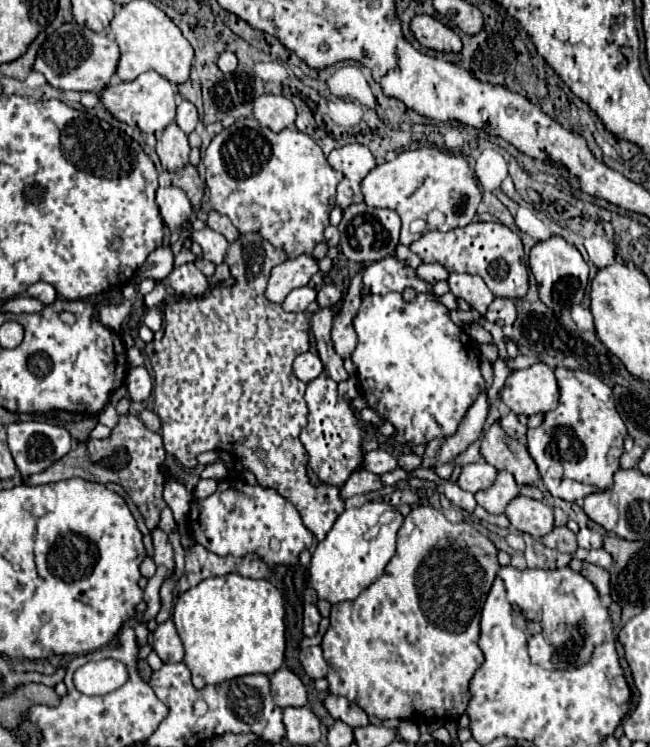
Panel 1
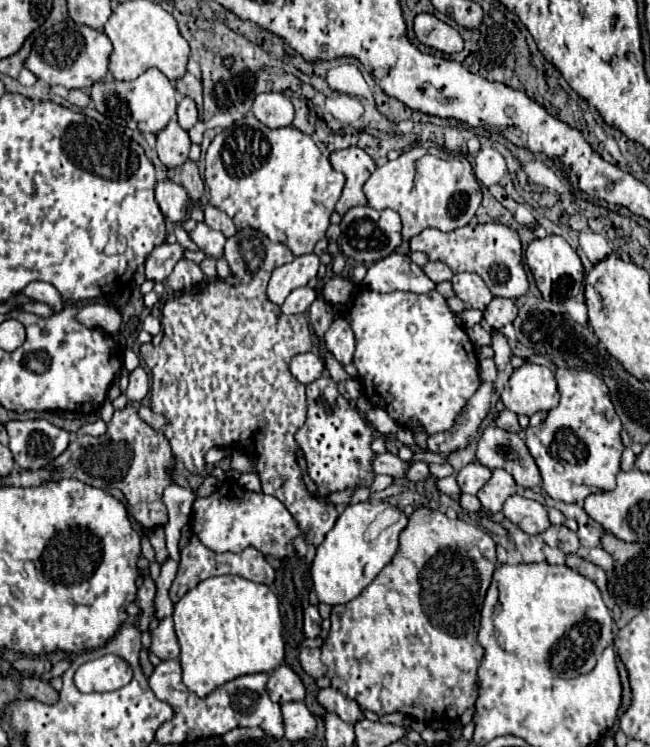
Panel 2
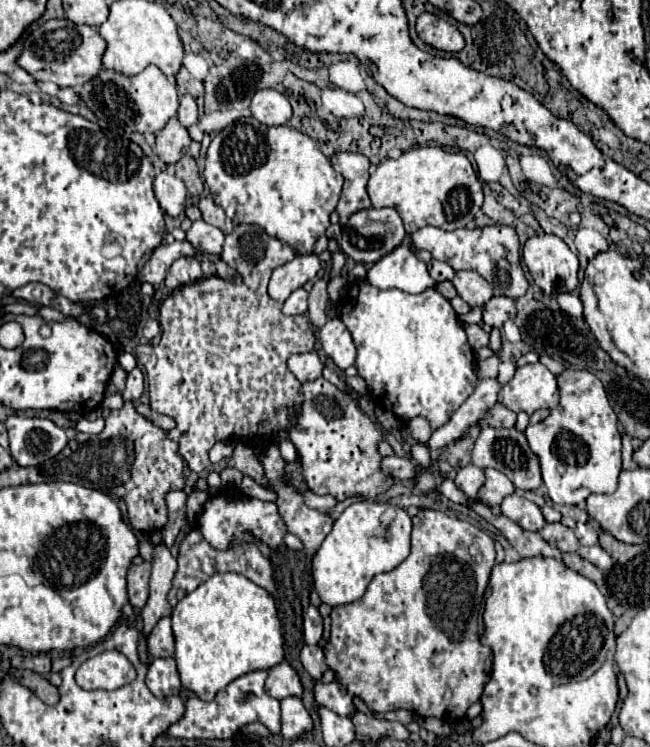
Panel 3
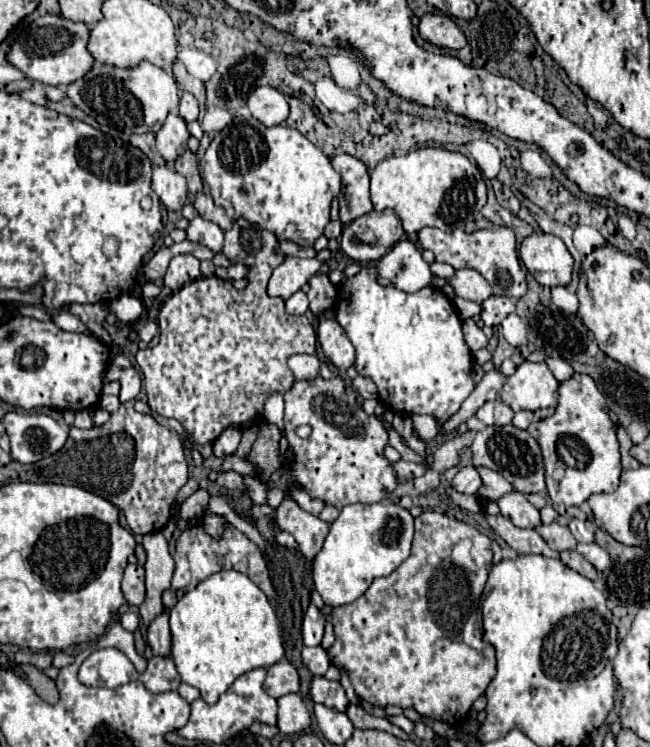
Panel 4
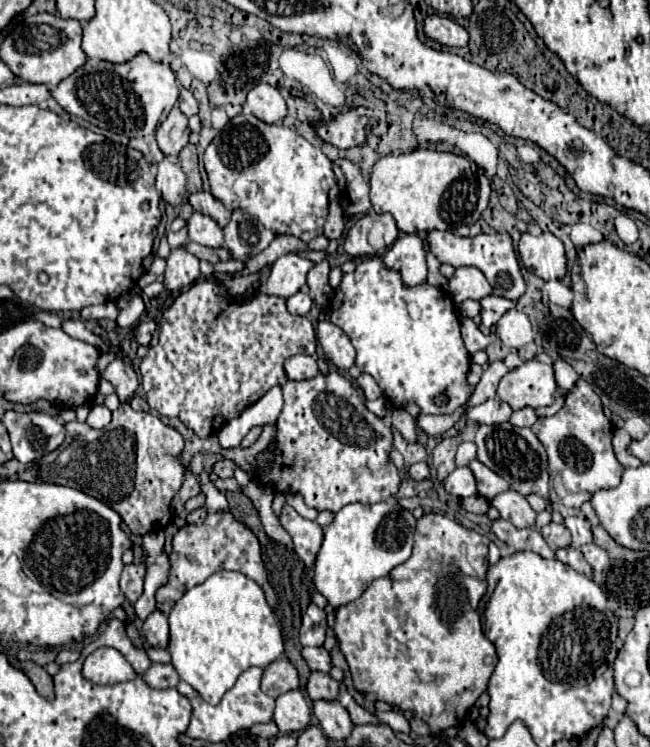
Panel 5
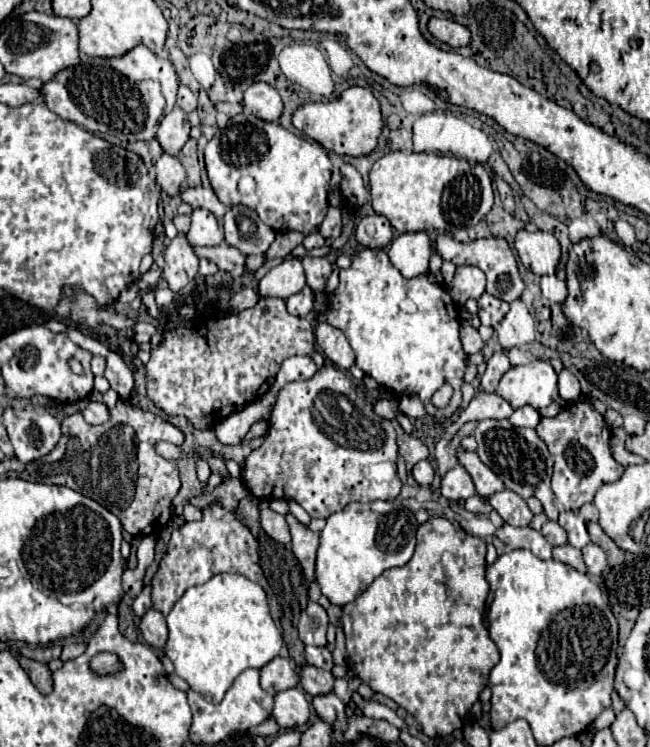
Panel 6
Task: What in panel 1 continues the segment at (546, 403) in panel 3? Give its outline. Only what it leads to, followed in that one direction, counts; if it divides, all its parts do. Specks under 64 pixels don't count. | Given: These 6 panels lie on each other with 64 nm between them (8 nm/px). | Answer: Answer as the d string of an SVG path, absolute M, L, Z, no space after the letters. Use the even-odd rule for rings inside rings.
M536 362L526 370L512 370L502 388L502 402L514 414L532 416L550 412L558 404L554 372L544 362Z

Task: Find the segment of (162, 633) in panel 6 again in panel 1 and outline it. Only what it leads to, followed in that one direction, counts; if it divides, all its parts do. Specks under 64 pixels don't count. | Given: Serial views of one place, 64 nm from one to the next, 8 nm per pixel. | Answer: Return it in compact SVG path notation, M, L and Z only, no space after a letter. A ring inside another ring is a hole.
M172 618L162 622L154 632L154 652L160 656L164 664L168 662L182 662L184 658L184 646L182 640L174 628Z

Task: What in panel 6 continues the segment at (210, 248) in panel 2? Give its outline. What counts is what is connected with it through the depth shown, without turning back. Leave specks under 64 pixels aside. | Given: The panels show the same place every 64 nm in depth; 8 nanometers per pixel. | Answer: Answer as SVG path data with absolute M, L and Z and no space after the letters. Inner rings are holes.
M208 210L192 212L192 226L186 234L192 246L218 246L224 242L224 230Z

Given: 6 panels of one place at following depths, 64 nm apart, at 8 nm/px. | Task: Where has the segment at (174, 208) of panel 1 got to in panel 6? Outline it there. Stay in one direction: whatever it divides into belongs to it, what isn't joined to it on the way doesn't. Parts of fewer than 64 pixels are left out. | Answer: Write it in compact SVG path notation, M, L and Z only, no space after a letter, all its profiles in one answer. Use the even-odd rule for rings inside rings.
M162 154L156 162L156 182L158 186L168 194L168 196L178 196L184 182L186 182L186 172L184 166L176 156Z

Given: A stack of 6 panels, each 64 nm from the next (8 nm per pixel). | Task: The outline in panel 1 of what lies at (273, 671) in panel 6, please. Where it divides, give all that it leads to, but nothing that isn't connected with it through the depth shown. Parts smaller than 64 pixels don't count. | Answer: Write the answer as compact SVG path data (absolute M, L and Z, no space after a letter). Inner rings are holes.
M282 666L272 678L272 696L276 706L280 708L288 708L288 706L306 706L308 698L306 698L306 686L300 682L300 678L290 672L286 666Z

